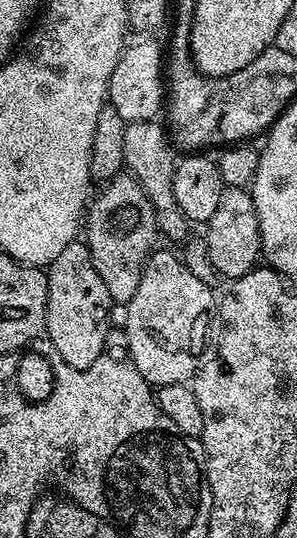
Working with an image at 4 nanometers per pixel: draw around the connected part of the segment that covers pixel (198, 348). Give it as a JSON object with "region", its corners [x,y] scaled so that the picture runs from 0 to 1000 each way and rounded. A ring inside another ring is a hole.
{"region":[[[549,467],[495,487],[495,500],[468,515],[455,552],[421,565],[428,589],[414,613],[421,638],[434,643],[431,665],[519,721],[636,712],[660,697],[670,669],[697,645],[707,587],[724,578],[717,543],[721,535],[670,522],[579,467]]]}

